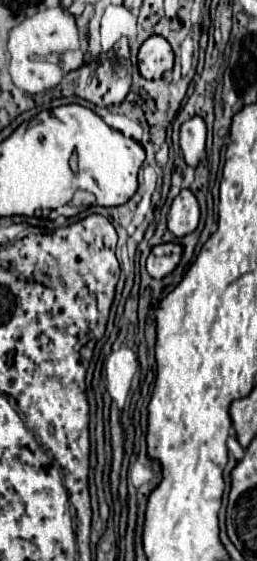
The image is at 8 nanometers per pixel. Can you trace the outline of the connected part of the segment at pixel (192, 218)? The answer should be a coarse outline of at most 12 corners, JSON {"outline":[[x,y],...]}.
{"outline":[[182,190],[168,212],[168,230],[182,238],[196,230],[200,208]]}

